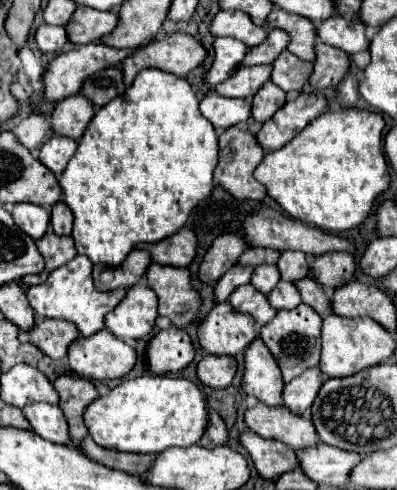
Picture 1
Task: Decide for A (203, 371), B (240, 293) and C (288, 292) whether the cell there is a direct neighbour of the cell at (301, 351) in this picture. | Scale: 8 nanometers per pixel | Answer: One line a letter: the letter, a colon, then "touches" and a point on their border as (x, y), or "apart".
A: apart
B: touches (268, 321)
C: touches (289, 308)

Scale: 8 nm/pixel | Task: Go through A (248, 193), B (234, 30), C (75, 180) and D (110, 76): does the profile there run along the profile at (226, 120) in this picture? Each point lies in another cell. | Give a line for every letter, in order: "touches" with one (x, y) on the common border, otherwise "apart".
A: touches (227, 127)
B: apart
C: touches (206, 117)
D: apart

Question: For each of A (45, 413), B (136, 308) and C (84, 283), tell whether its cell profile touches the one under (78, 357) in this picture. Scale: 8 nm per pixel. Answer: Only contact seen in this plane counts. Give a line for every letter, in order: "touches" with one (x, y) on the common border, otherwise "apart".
A: apart
B: touches (114, 334)
C: touches (91, 334)

